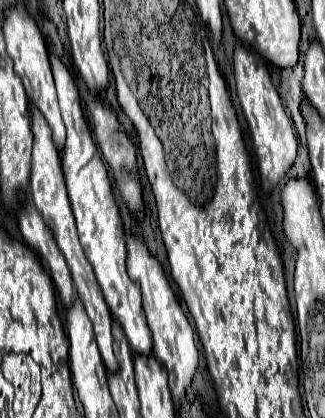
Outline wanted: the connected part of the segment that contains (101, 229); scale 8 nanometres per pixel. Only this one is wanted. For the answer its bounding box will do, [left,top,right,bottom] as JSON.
[51,48,153,354]

